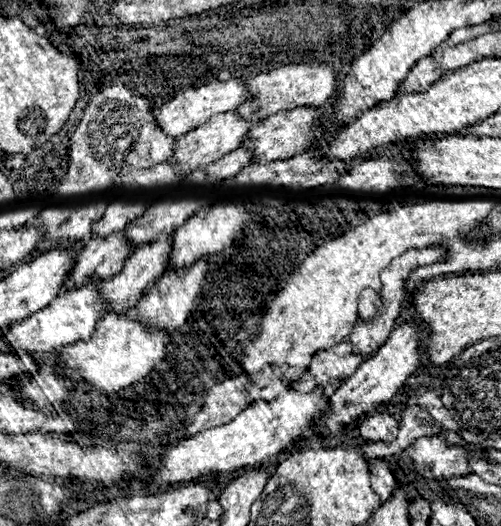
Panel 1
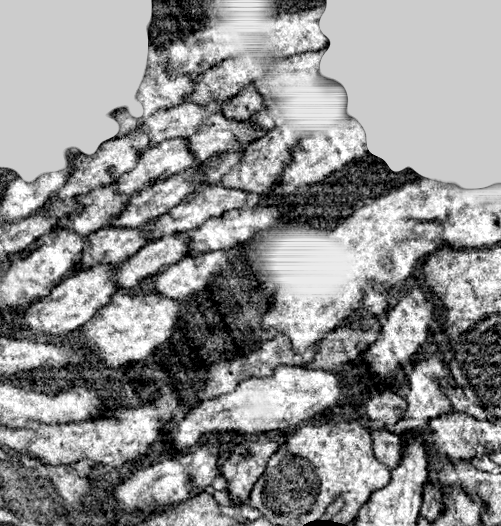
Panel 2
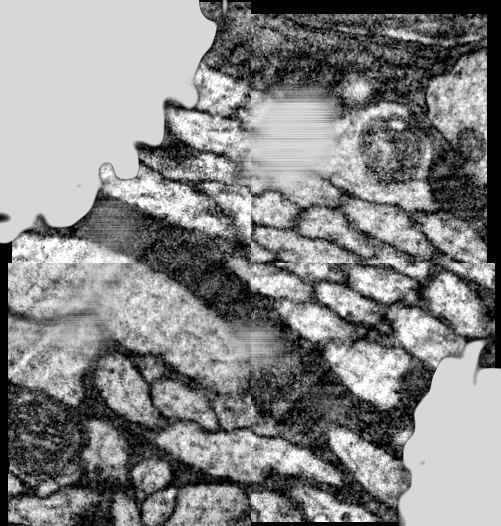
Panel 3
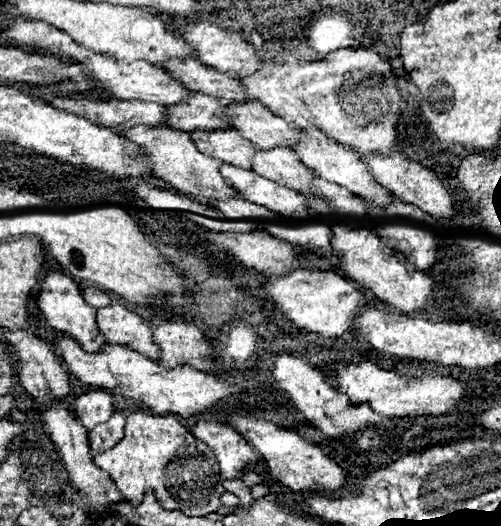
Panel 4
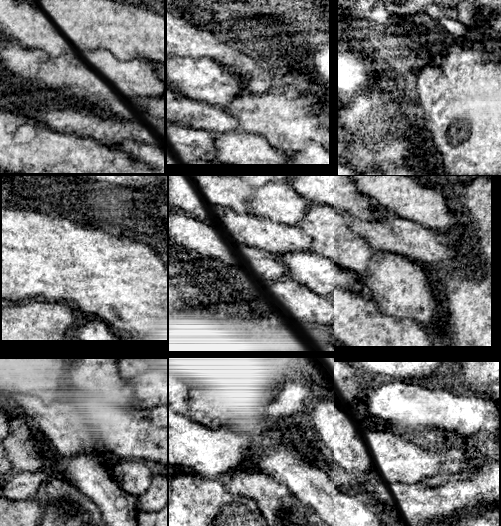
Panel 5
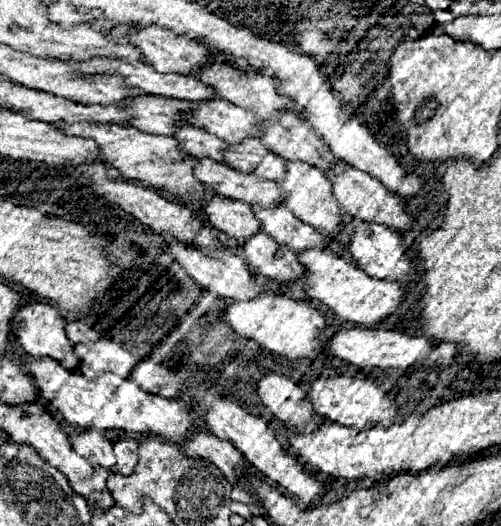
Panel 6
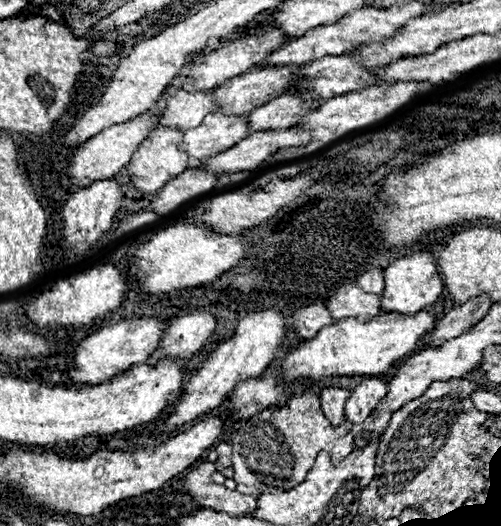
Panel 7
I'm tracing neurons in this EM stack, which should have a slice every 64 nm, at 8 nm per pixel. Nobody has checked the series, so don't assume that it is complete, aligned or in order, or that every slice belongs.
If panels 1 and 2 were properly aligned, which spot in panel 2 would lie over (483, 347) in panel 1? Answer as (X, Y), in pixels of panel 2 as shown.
(489, 322)

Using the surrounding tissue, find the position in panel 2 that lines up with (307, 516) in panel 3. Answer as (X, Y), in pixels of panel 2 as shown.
(220, 459)

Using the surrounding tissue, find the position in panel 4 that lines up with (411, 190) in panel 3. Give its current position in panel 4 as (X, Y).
(384, 142)

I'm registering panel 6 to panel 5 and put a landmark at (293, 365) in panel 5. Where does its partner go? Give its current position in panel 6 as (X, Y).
(241, 348)

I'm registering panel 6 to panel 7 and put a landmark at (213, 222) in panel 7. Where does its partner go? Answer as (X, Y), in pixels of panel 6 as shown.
(233, 279)

